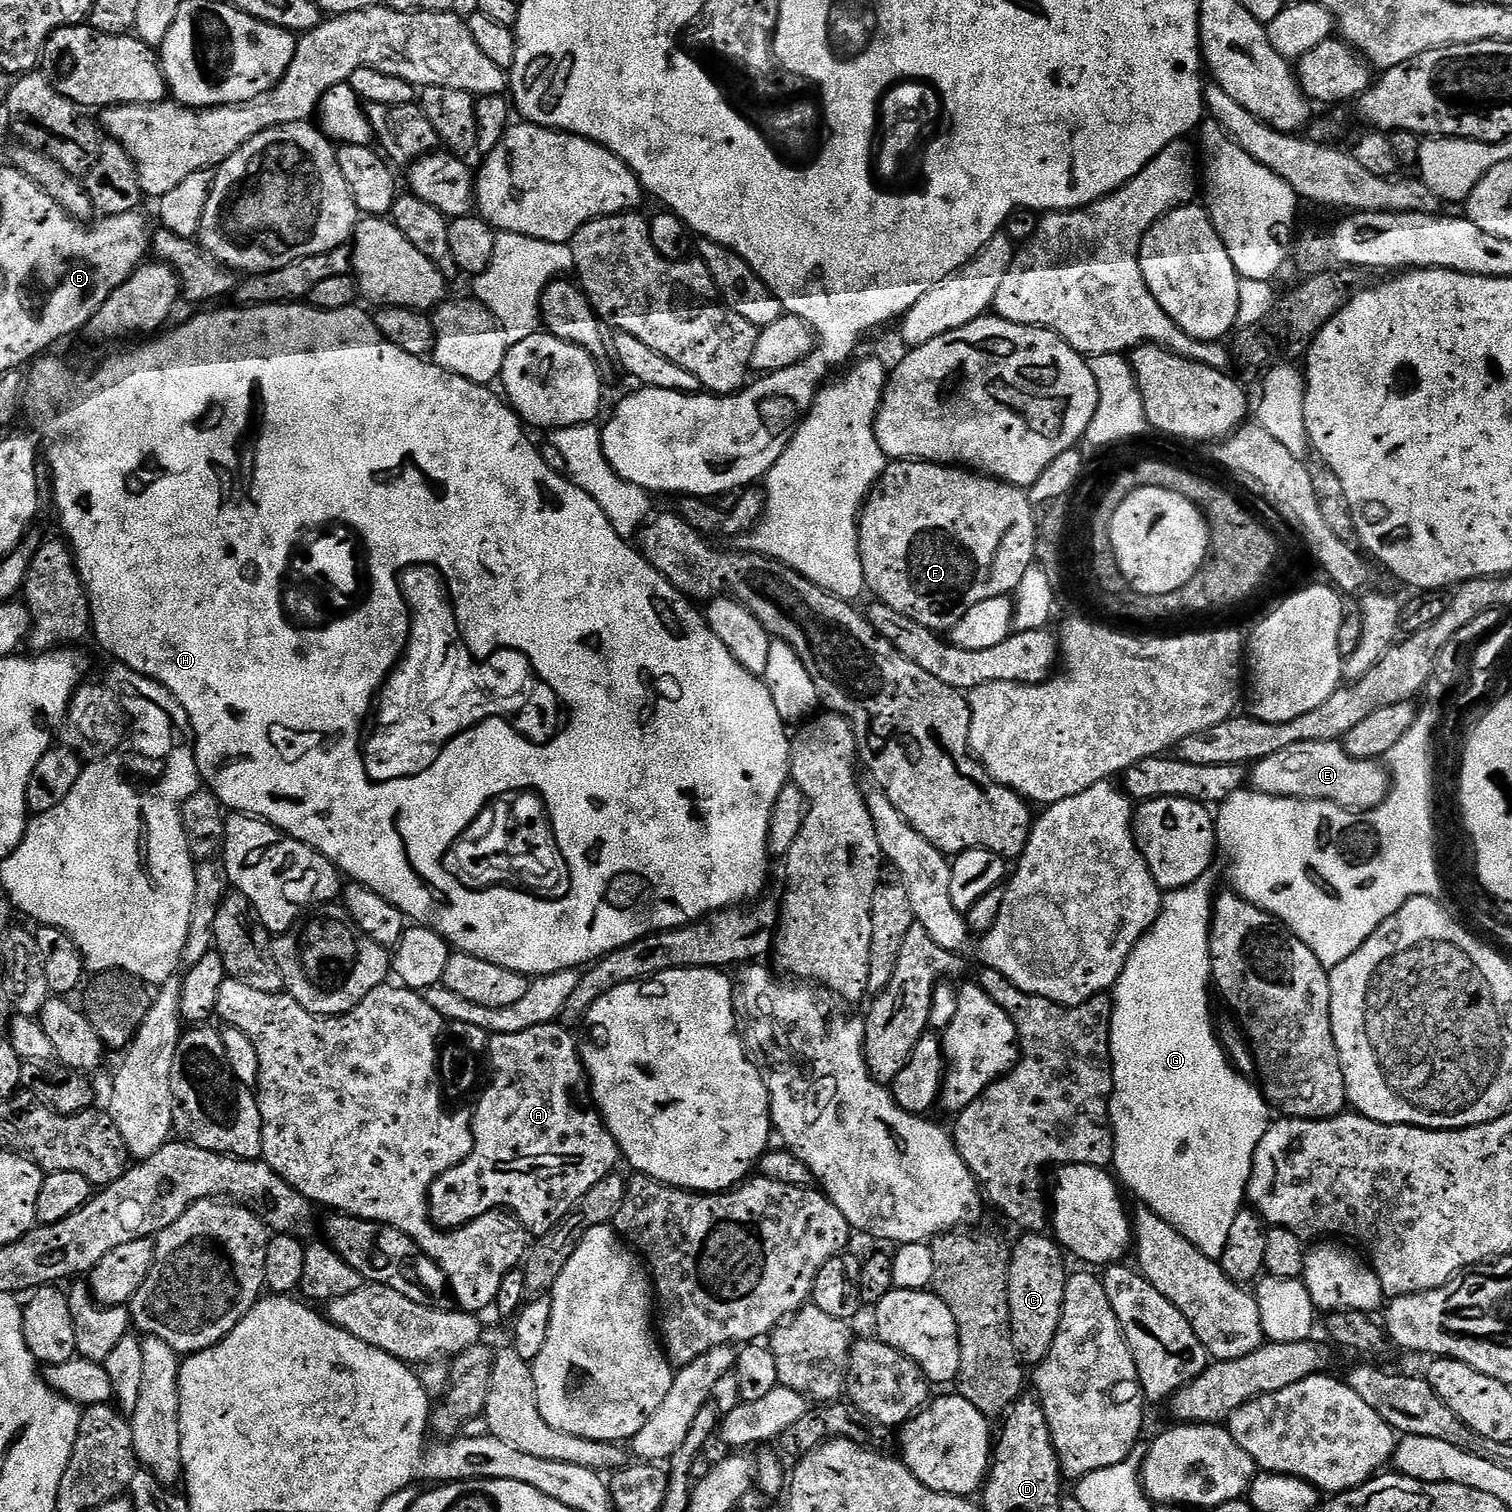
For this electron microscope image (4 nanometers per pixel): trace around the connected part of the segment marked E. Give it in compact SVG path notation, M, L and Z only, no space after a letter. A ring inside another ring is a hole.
M1335 740L1328 742L1298 742L1298 746L1289 746L1270 758L1262 758L1250 768L1250 784L1255 791L1271 796L1285 796L1291 800L1328 800L1342 808L1367 810L1376 808L1388 796L1390 772L1382 763L1373 760L1359 760L1351 757L1344 749L1343 743Z

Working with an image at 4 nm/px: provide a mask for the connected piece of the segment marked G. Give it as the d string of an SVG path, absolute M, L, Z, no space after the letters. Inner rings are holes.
M1195 887L1174 888L1163 897L1158 918L1152 923L1151 930L1136 943L1130 958L1126 958L1126 966L1122 974L1116 980L1116 987L1110 996L1112 1002L1112 1025L1110 1026L1112 1101L1108 1104L1108 1119L1112 1125L1114 1138L1112 1164L1119 1183L1125 1189L1132 1188L1133 1194L1140 1199L1139 1203L1143 1207L1151 1208L1169 1226L1178 1229L1182 1238L1186 1238L1195 1248L1202 1250L1202 1254L1219 1261L1222 1250L1226 1250L1226 1238L1230 1235L1230 1226L1246 1204L1248 1179L1252 1173L1254 1154L1258 1150L1258 1142L1262 1142L1270 1123L1270 1117L1268 1117L1270 1105L1264 1099L1263 1091L1253 1081L1252 1085L1247 1075L1236 1071L1221 1037L1218 1032L1216 1036L1216 1028L1212 1025L1213 993L1210 991L1213 987L1212 969L1208 962L1207 951L1196 952L1196 891Z

